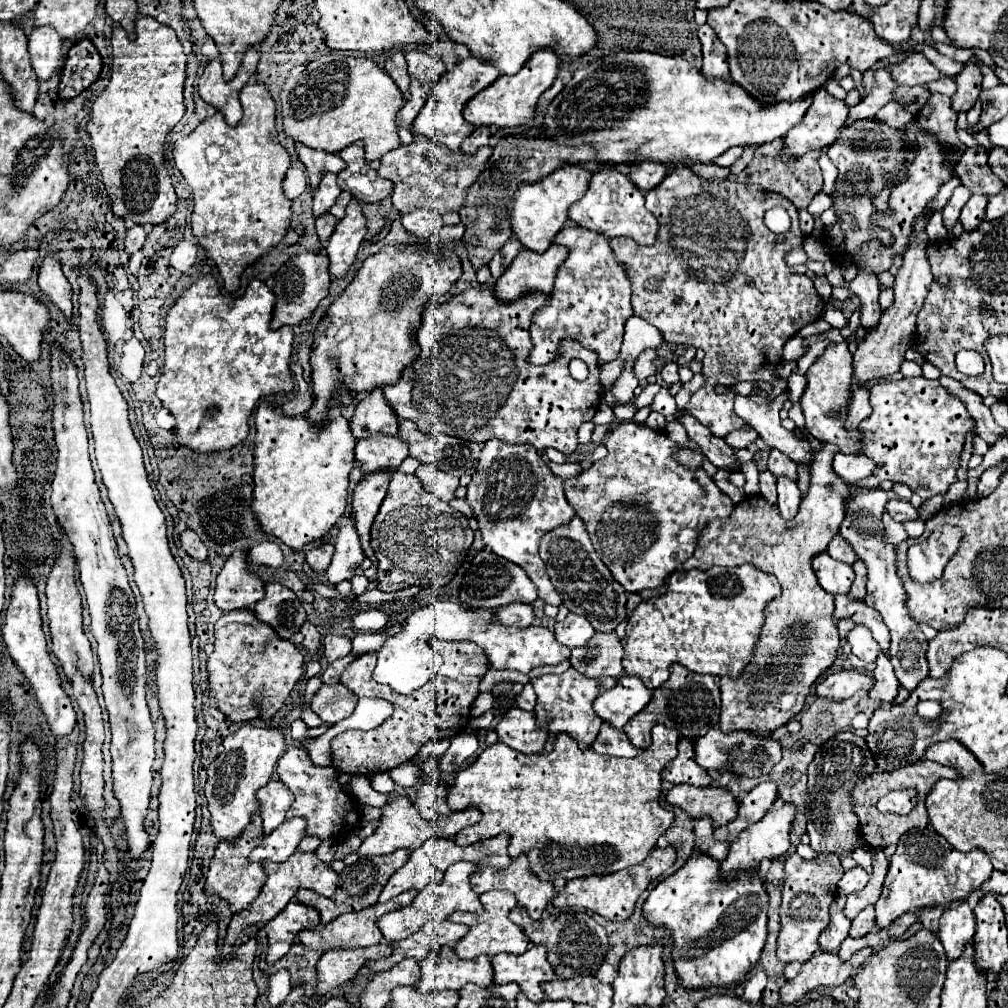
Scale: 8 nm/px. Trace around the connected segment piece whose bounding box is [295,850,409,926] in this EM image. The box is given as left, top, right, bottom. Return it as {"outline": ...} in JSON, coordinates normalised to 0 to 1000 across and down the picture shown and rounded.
{"outline":[[[394,843],[392,847],[386,849],[372,849],[372,851],[358,851],[356,855],[342,859],[342,863],[336,867],[336,875],[334,875],[334,885],[330,891],[318,891],[316,887],[313,887],[311,883],[297,883],[297,887],[293,889],[297,897],[309,899],[316,905],[318,909],[318,917],[326,917],[330,911],[342,907],[342,905],[354,905],[360,903],[364,899],[370,899],[380,883],[380,879],[384,877],[384,873],[404,855],[406,851],[406,843]]]}

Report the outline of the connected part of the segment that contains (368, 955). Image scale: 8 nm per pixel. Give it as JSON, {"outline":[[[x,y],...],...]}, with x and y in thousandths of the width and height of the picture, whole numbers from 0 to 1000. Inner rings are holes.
{"outline":[[[376,937],[360,942],[326,942],[314,954],[314,982],[313,990],[352,970],[356,960],[366,952],[378,952],[388,946],[388,938]]]}

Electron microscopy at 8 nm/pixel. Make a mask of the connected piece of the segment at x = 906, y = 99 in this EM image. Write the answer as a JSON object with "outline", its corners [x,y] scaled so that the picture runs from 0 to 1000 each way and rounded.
{"outline":[[[890,85],[886,91],[886,99],[892,101],[906,115],[910,115],[916,109],[922,97],[924,91],[918,85]]]}

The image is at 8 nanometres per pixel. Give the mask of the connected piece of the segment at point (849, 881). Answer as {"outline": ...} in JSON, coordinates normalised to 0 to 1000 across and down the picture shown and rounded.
{"outline":[[[850,859],[850,861],[846,861],[846,863],[842,863],[842,865],[836,867],[836,871],[830,875],[830,885],[840,889],[840,887],[844,887],[844,885],[856,883],[856,879],[858,879],[860,875],[862,875],[860,865],[858,865],[854,859]]]}

